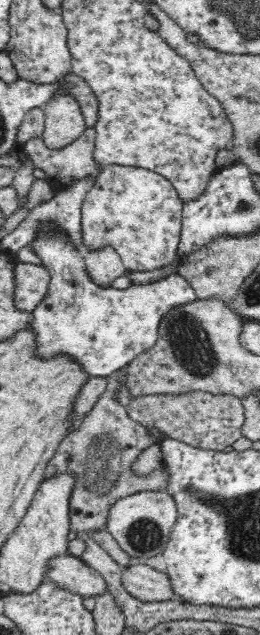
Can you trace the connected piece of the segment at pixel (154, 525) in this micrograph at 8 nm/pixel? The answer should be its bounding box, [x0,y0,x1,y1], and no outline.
[105,490,177,561]

